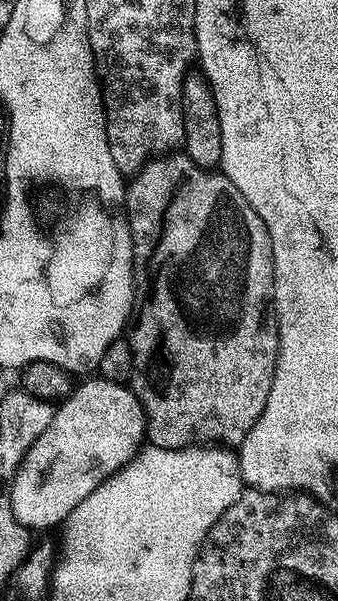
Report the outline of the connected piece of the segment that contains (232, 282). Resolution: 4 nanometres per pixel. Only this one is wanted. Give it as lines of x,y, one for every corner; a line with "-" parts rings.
172,152
167,156
157,158
147,163
146,167
139,171
127,185
126,188
126,217
130,219
130,235
134,241
134,252
139,259
146,258
146,263
141,263
140,270
146,273
146,278
150,281
150,287
146,291
141,291
140,301
137,303
136,309
132,314
132,326
135,330
129,331
130,347
134,349
134,368
136,371
136,393
138,399
142,401
142,407
146,410
146,437
149,445
159,446
164,449
184,449
186,447
205,447
207,444
213,444
215,447
238,448
241,447
244,436
248,436
248,432
256,424
256,420
260,420
260,412
264,412
264,404
268,404
268,392
272,388
272,380
276,372
276,360
278,359
278,336
277,333
262,334
262,321
265,320
266,314
268,318
268,303
271,301
274,293
274,261
272,260
272,240
268,236
268,228
264,228
264,222
260,220
260,216
256,216
254,209
248,204
248,200
244,200
244,196
240,196
240,188
236,188
236,184
232,184
232,180
228,180
226,175
221,172
209,172
201,170
190,157
184,152

